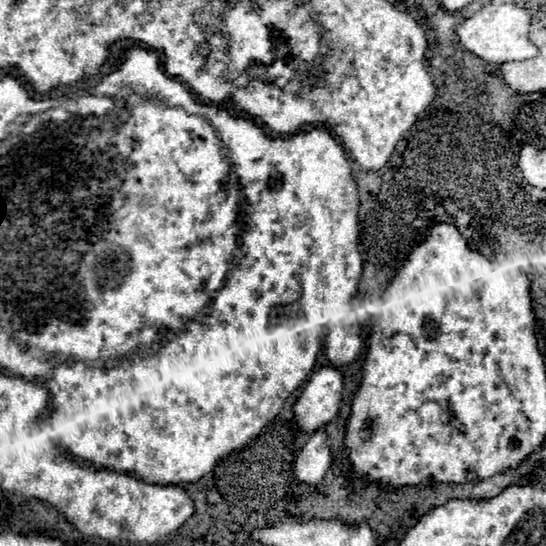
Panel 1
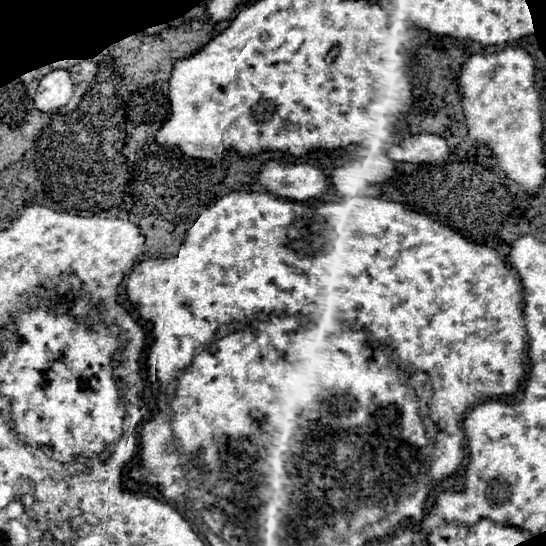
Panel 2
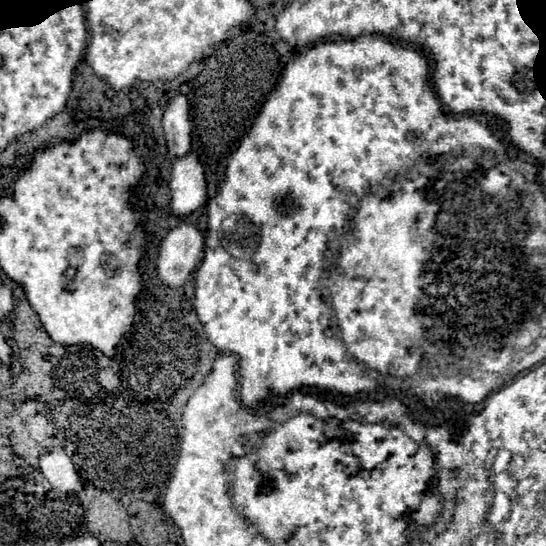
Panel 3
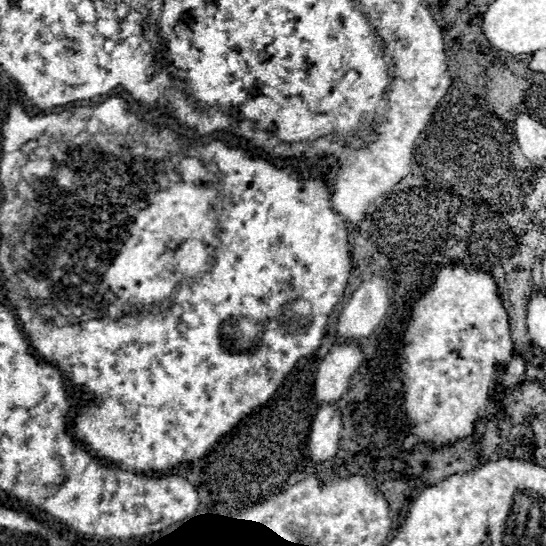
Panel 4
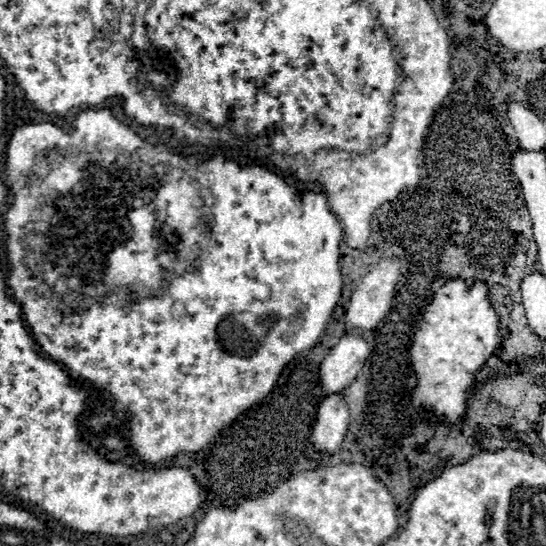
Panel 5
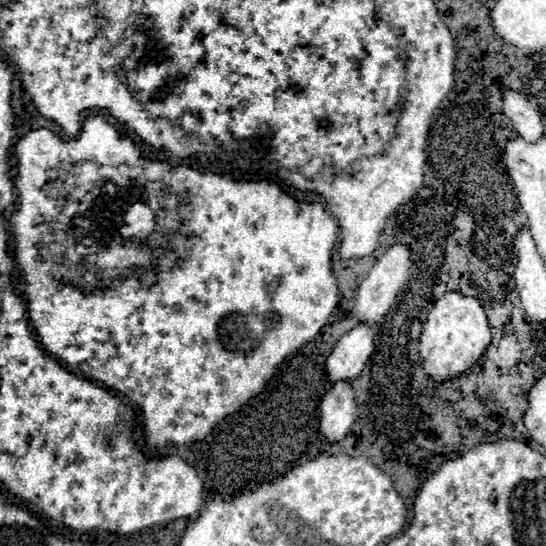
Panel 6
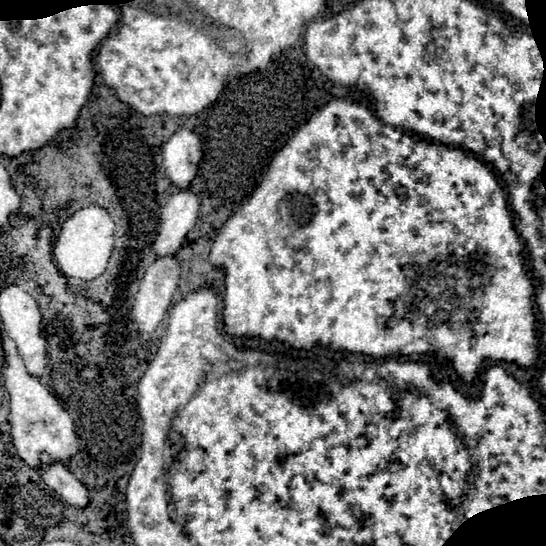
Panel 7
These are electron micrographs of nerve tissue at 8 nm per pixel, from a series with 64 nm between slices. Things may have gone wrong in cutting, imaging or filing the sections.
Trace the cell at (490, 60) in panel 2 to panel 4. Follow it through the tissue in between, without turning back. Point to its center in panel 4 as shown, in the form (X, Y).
(317, 536)

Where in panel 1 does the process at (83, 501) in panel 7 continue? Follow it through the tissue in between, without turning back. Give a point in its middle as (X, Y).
(538, 167)

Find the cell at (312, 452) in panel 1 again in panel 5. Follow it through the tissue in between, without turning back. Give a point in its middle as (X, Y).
(331, 425)

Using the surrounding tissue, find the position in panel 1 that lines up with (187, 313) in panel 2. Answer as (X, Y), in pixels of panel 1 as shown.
(266, 179)

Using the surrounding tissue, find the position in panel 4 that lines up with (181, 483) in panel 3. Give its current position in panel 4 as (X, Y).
(424, 101)

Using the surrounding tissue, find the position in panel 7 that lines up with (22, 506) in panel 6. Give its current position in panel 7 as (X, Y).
(481, 1)

